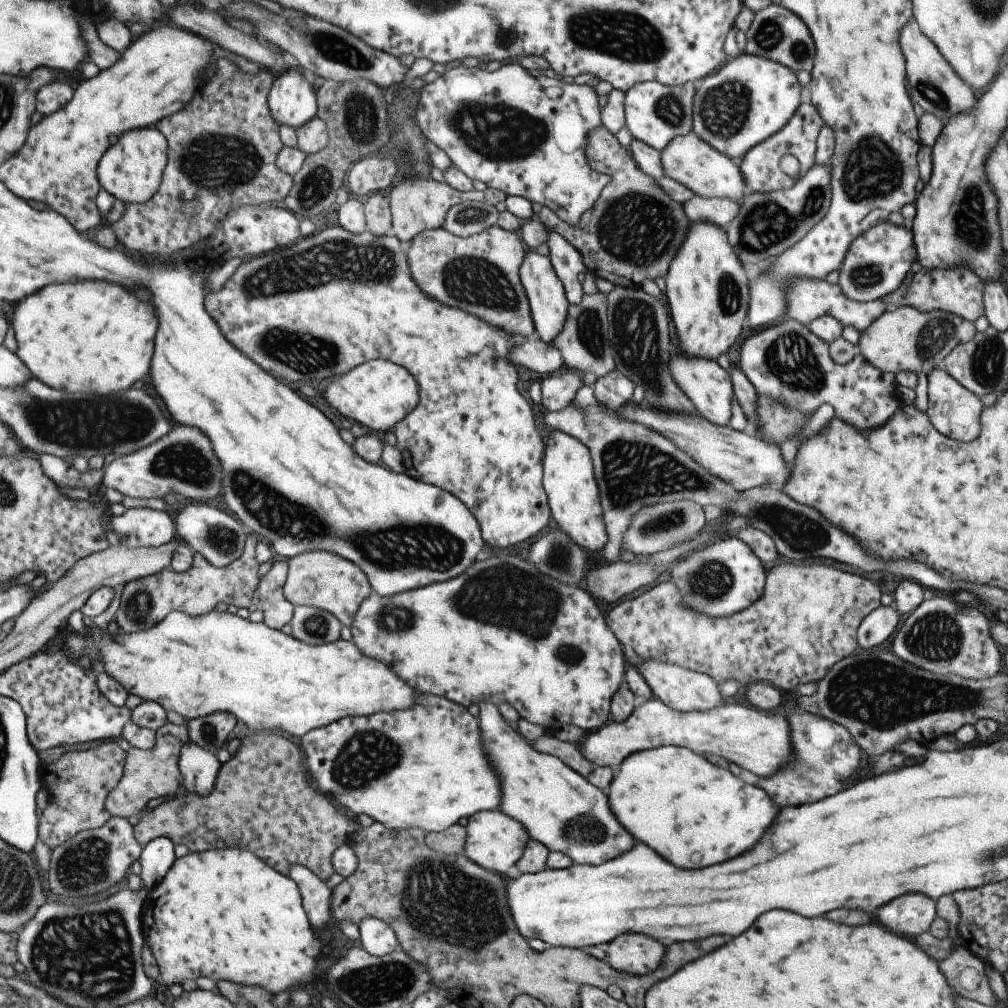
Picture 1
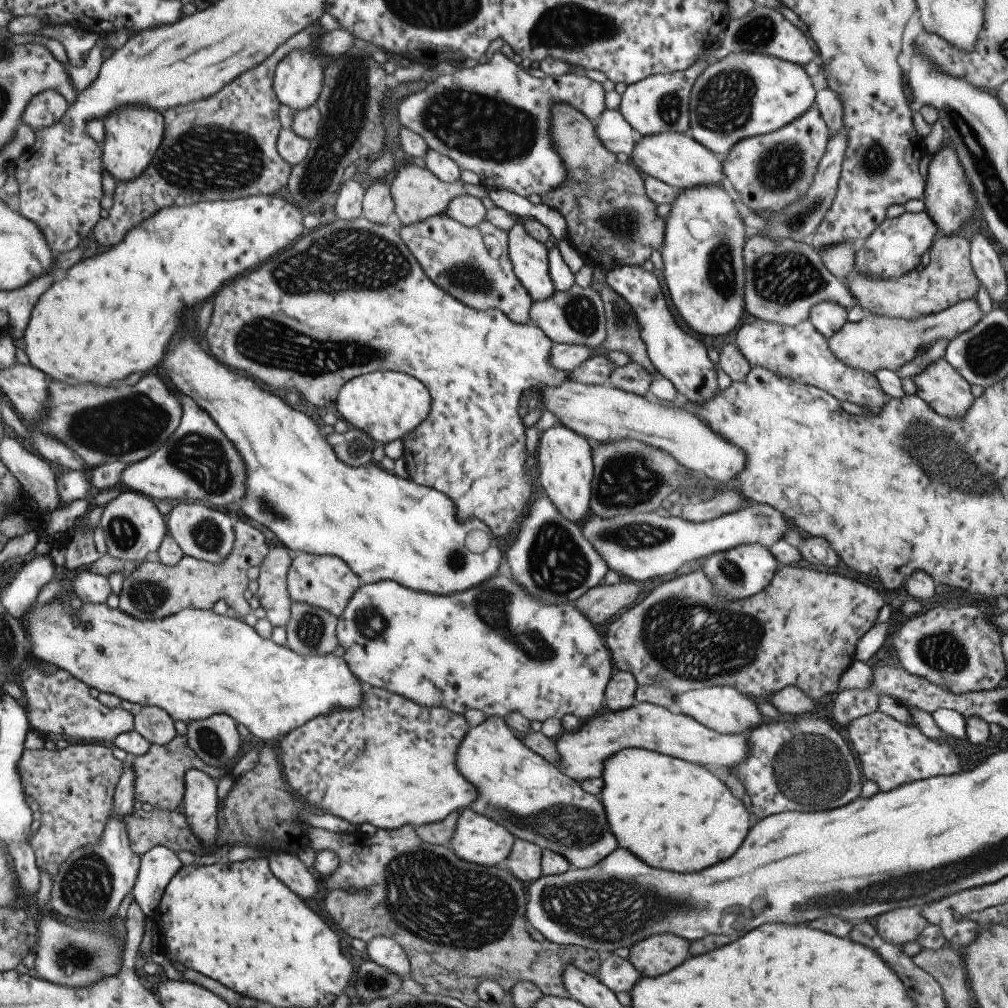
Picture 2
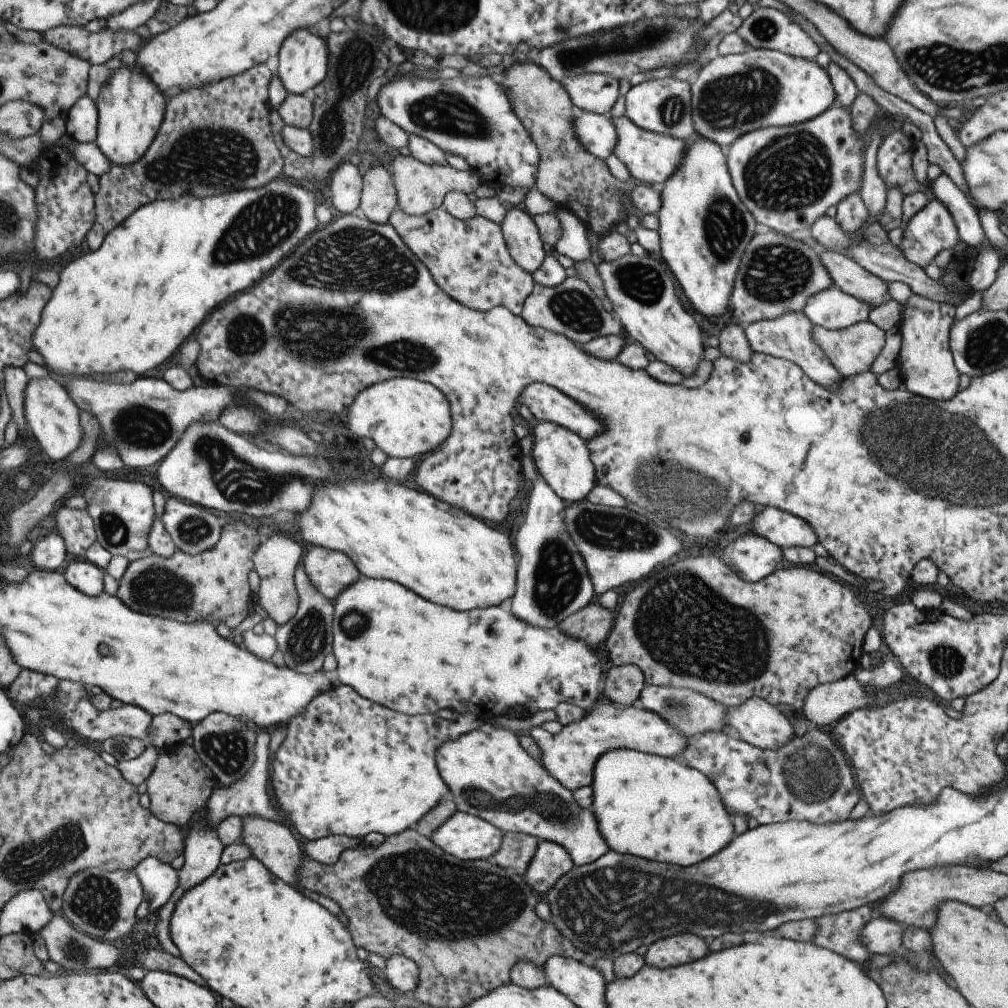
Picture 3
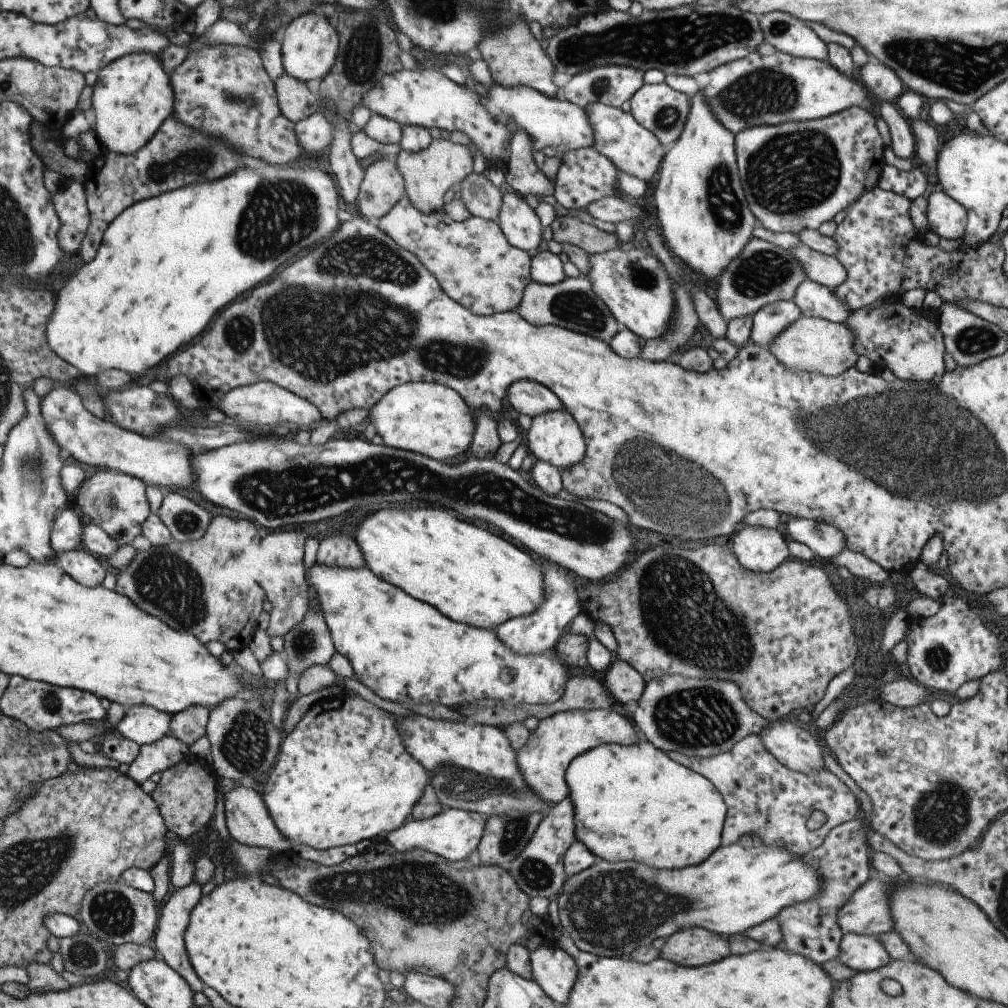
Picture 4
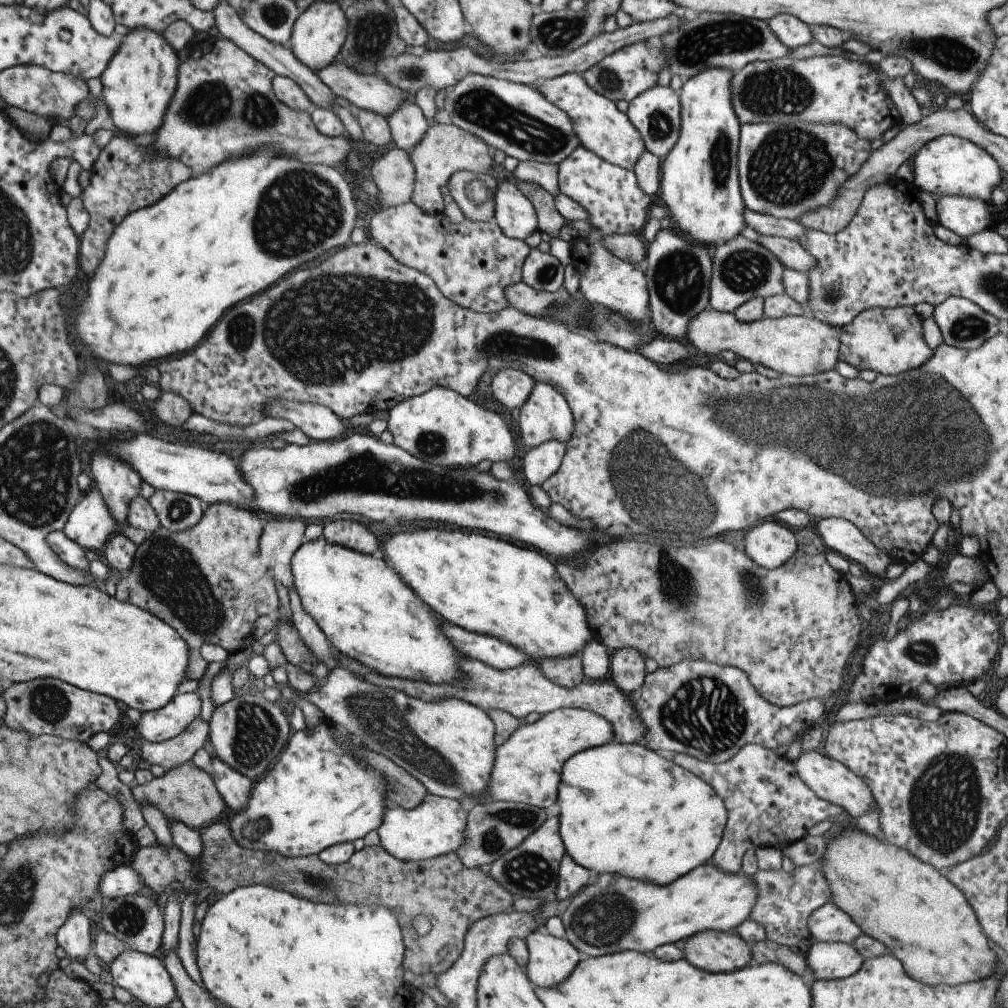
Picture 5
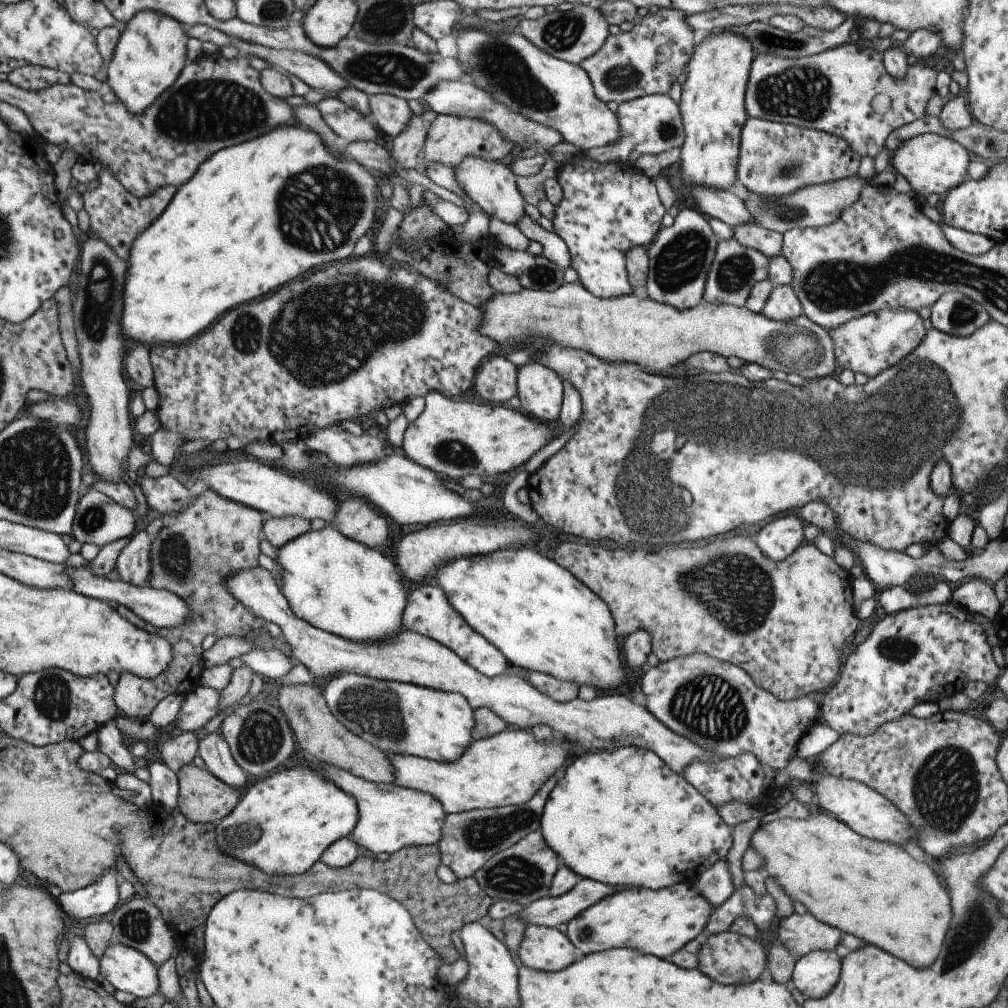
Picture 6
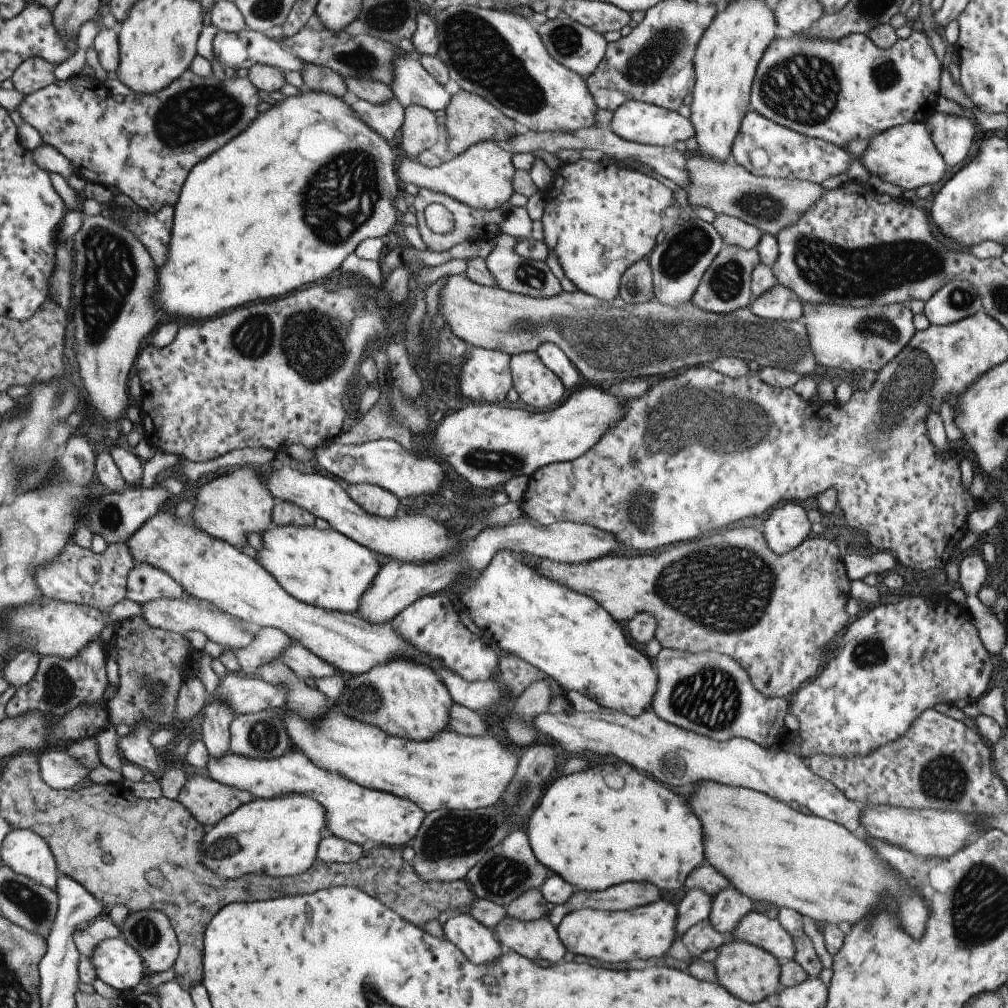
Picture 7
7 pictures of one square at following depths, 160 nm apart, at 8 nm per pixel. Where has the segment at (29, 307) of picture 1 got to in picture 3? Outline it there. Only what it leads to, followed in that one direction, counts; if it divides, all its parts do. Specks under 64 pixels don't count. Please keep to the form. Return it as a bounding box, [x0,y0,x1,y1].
[32,178,321,376]

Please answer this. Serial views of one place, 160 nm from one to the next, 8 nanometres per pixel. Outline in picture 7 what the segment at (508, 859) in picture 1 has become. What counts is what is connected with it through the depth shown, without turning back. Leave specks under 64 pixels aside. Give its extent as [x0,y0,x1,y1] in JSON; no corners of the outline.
[202,750,425,848]

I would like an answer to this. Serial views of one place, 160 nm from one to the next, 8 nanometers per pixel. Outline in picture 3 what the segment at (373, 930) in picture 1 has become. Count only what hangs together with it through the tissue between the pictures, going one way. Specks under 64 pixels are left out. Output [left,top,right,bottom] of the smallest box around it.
[382,957,418,995]

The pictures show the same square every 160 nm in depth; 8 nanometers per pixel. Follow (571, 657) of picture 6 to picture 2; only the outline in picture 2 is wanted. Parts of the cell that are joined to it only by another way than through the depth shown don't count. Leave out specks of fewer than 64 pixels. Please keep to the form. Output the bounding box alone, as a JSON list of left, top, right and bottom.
[163,332,501,594]

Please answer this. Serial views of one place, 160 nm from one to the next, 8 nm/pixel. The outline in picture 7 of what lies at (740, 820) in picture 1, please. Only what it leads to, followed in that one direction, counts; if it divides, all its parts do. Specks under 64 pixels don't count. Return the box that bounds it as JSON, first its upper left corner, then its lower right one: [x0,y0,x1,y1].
[523,761,703,894]

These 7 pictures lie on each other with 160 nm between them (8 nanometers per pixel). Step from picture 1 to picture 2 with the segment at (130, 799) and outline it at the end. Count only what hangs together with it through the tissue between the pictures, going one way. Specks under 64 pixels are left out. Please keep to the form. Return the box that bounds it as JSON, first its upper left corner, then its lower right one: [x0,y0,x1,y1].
[129,734,203,810]

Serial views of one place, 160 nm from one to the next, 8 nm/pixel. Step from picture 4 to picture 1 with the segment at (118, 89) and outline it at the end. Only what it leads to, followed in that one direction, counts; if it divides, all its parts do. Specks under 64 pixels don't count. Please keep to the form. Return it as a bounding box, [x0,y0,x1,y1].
[96,126,167,203]

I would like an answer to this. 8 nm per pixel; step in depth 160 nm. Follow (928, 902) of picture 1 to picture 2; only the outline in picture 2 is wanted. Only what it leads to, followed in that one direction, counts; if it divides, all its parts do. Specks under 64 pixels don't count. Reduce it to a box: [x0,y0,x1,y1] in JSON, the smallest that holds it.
[875,906,927,947]

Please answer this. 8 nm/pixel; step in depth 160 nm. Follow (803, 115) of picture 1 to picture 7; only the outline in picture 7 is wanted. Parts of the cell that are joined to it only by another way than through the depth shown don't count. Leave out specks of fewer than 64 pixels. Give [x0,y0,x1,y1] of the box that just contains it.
[730,110,853,183]

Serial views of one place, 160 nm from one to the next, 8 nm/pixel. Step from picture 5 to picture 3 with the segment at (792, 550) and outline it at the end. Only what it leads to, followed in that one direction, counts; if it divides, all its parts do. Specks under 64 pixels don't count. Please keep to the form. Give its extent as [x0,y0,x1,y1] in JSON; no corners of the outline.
[721,532,783,582]

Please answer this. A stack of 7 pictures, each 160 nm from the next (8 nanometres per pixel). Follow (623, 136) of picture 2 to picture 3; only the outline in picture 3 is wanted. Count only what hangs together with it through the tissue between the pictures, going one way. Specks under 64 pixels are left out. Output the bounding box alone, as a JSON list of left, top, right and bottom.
[572,110,616,160]

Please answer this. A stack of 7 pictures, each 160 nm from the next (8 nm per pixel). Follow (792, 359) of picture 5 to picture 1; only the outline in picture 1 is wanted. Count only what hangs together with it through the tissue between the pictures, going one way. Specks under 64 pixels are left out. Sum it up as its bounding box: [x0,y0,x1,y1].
[855,307,975,375]

